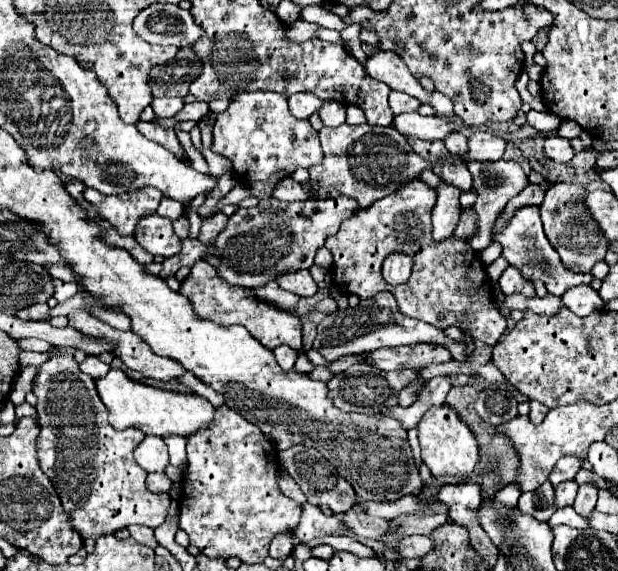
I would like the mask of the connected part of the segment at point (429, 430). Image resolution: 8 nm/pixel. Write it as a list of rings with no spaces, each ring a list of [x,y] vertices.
[[[438,406],[438,408],[430,408],[422,420],[418,422],[418,440],[420,440],[420,448],[422,448],[422,462],[430,468],[434,478],[440,476],[456,476],[462,482],[468,480],[468,476],[474,472],[476,462],[480,460],[478,456],[478,442],[474,438],[474,434],[470,432],[470,428],[458,418],[458,414],[454,414],[452,408],[446,406]]]

